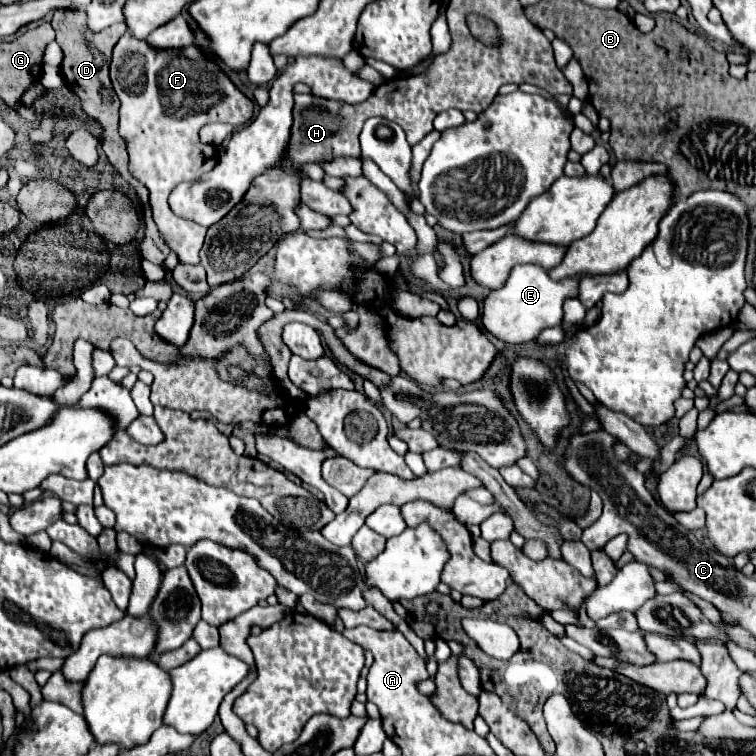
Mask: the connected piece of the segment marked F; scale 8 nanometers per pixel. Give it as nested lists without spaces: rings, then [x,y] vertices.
[[[129,32],[113,50],[111,82],[121,100],[119,134],[129,150],[129,172],[149,190],[153,220],[165,244],[177,254],[179,264],[197,266],[207,228],[175,216],[167,198],[177,184],[201,178],[209,170],[207,160],[213,158],[215,162],[215,150],[199,142],[199,130],[211,122],[245,124],[253,116],[253,102],[233,86],[223,66],[201,50],[193,46],[183,50],[153,50]]]

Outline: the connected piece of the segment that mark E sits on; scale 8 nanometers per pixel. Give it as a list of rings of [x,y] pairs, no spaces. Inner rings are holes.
[[[523,264],[515,266],[509,272],[509,278],[505,280],[505,286],[499,290],[493,290],[483,300],[483,312],[481,312],[481,326],[493,334],[495,338],[509,342],[509,344],[525,344],[533,340],[541,330],[559,326],[563,318],[563,300],[567,296],[577,296],[577,284],[581,276],[567,278],[561,282],[555,282],[549,278],[547,270],[535,264]]]

